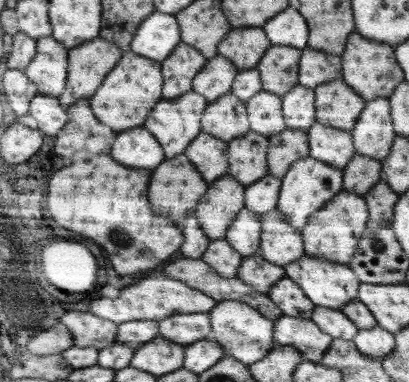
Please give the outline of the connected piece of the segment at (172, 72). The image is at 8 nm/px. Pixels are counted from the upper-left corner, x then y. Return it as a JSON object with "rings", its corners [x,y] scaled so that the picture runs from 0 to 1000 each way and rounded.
{"rings":[[[438,113],[438,136],[418,147],[418,157],[394,165],[403,228],[399,257],[433,259],[469,238],[474,199],[482,196],[506,165],[501,144],[484,136],[462,115]]]}

